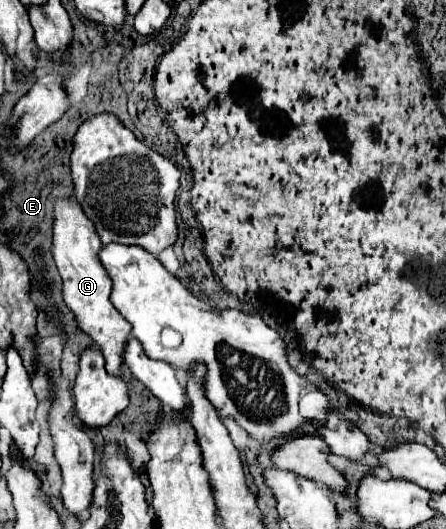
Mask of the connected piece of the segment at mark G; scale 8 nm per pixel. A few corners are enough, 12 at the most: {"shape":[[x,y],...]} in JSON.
{"shape":[[56,201],[52,255],[78,329],[122,377],[130,323],[110,303],[100,237]]}

